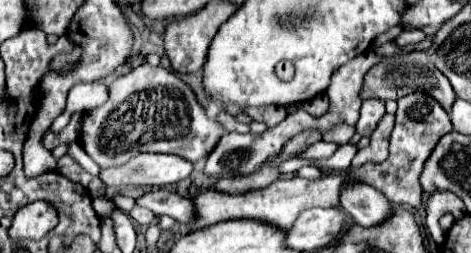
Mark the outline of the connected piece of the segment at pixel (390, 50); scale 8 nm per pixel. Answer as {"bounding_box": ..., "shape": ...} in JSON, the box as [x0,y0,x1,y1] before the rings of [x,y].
{"bounding_box":[361,41,455,111],"shape":[[[387,41],[383,45],[371,45],[371,49],[375,53],[379,53],[379,57],[383,57],[383,61],[379,61],[379,65],[373,65],[367,71],[367,77],[365,77],[363,89],[361,89],[361,101],[365,101],[365,99],[387,101],[387,99],[399,99],[413,91],[423,91],[423,93],[433,95],[445,107],[445,111],[451,109],[451,105],[455,101],[455,91],[451,89],[451,83],[447,81],[447,77],[431,63],[431,57],[425,51],[403,53],[403,47],[399,47],[395,41]]]}

